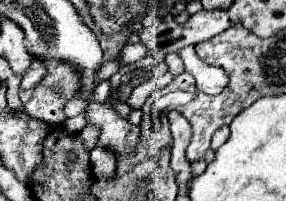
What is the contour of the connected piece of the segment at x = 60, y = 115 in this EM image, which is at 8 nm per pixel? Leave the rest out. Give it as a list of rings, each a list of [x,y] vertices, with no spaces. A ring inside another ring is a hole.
[[[47,87],[33,89],[33,97],[29,103],[25,103],[25,111],[31,117],[37,117],[41,121],[49,121],[49,123],[63,123],[65,121],[61,97],[53,89],[47,89]]]

